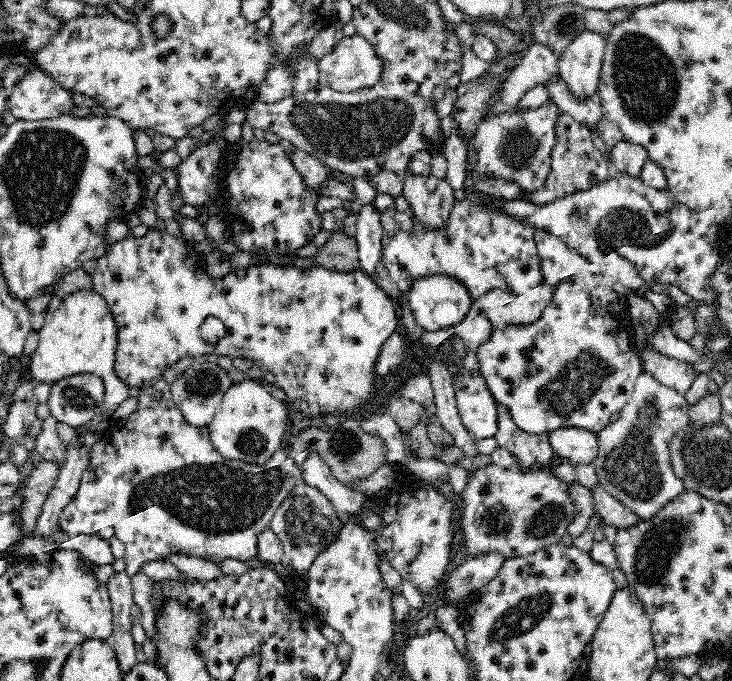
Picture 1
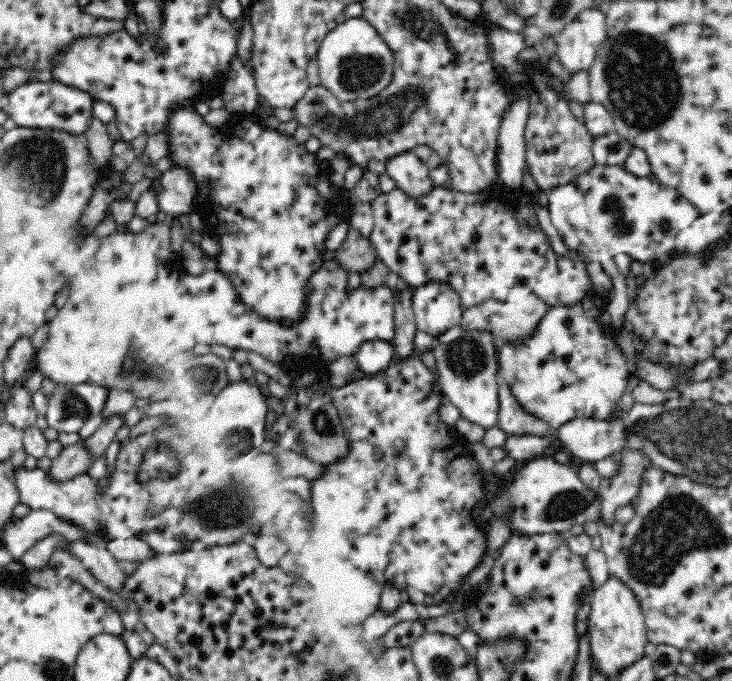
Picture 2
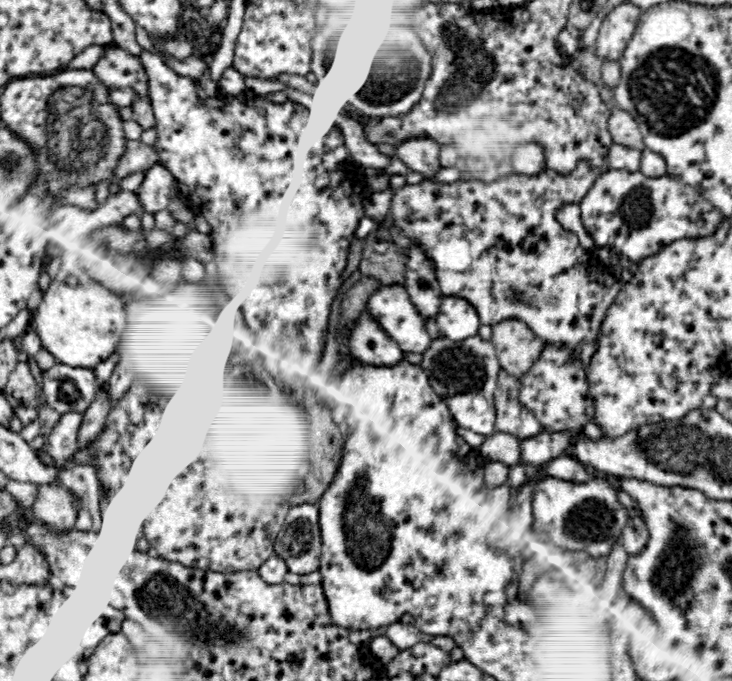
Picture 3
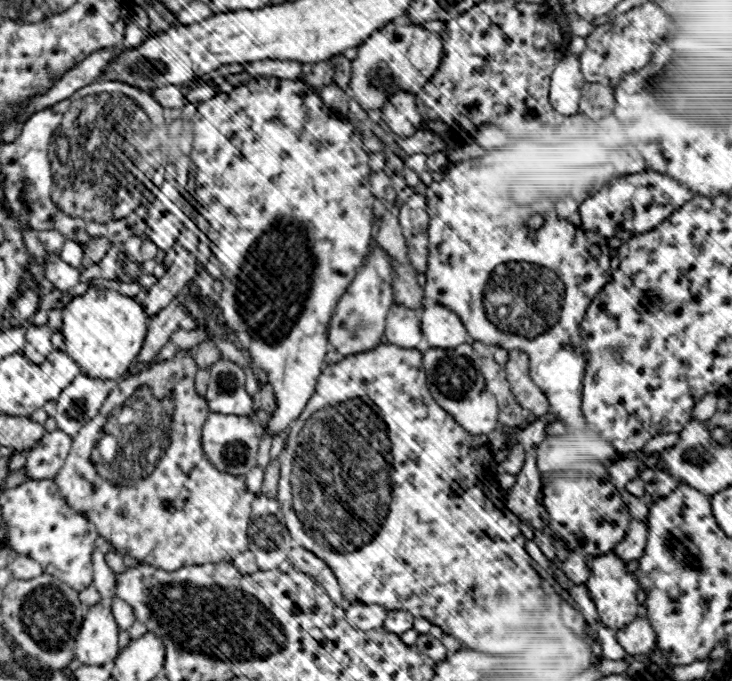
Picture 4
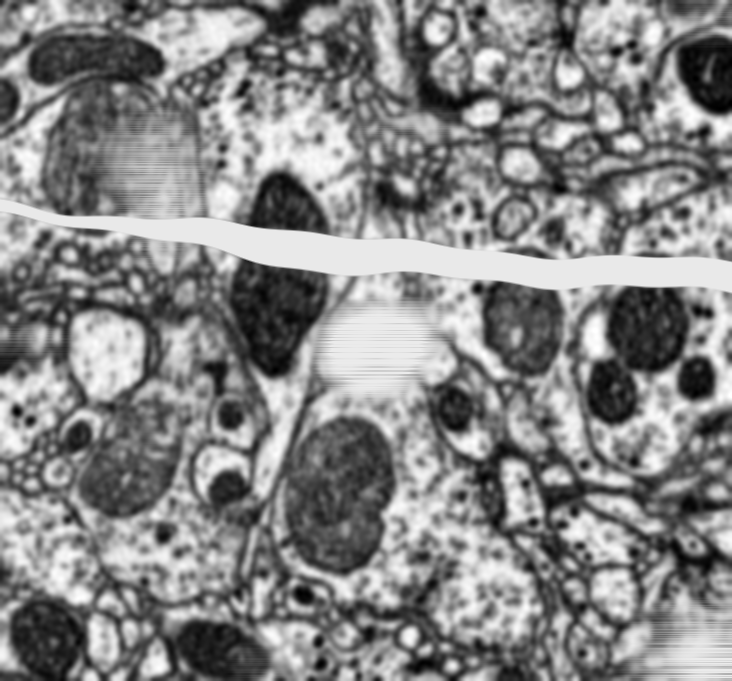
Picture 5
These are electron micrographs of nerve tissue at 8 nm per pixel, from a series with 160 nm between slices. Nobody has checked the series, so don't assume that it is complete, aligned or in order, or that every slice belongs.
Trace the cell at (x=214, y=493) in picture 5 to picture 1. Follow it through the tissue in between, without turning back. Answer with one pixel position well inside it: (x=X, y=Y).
(x=251, y=426)

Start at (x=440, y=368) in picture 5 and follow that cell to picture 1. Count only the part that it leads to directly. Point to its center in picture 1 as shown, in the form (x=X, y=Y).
(x=438, y=303)

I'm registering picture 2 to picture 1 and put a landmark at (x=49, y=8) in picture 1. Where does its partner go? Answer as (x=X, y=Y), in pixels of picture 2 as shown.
(x=44, y=3)

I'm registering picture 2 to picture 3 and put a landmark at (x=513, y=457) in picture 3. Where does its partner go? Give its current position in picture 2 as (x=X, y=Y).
(x=519, y=444)

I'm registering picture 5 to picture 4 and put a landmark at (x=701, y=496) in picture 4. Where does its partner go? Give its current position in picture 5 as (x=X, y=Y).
(x=699, y=520)

